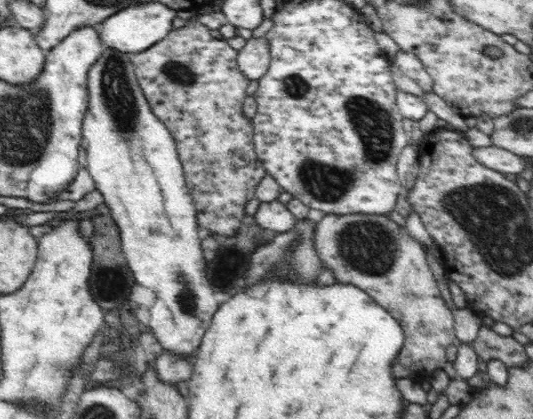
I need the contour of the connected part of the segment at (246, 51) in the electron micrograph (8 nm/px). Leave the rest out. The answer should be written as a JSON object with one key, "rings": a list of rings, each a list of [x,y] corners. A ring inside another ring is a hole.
{"rings":[[[266,37],[251,38],[238,50],[238,69],[249,79],[259,80],[270,65],[270,46]]]}

